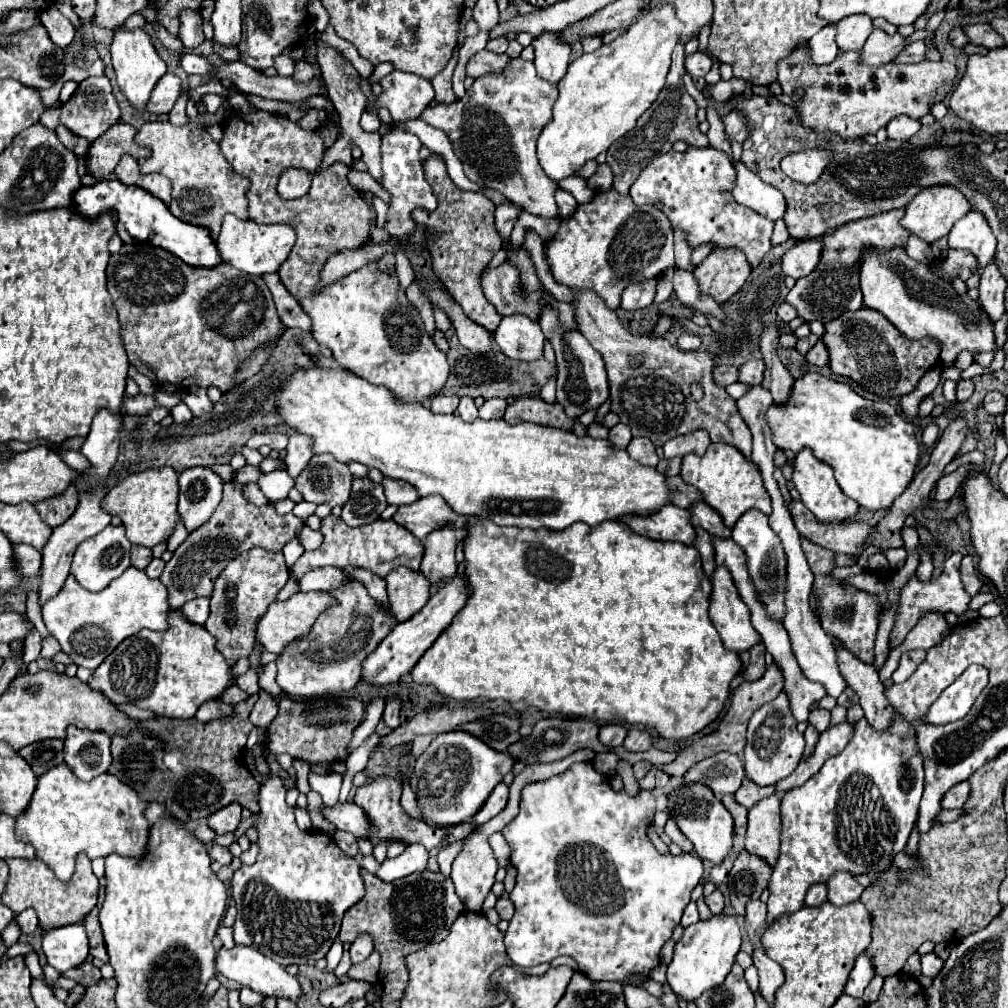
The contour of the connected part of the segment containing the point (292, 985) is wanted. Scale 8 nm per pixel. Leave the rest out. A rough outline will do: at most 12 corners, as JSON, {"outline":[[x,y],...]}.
{"outline":[[245,946],[217,952],[217,972],[263,996],[301,998],[285,966]]}

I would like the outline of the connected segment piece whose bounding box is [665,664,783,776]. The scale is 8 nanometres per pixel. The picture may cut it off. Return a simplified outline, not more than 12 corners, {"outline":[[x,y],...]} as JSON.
{"outline":[[781,668],[731,694],[717,730],[693,740],[665,766],[683,776],[717,752],[741,754],[749,718],[783,690]]}

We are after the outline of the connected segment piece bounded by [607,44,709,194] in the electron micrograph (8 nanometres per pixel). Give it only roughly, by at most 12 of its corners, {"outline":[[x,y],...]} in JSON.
{"outline":[[675,46],[667,84],[635,130],[607,150],[613,188],[629,194],[657,156],[683,140],[705,148]]}

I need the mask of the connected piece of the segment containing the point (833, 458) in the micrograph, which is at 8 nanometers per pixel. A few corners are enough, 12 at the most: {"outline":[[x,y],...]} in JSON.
{"outline":[[807,372],[765,418],[843,494],[889,508],[919,462],[891,404]]}

